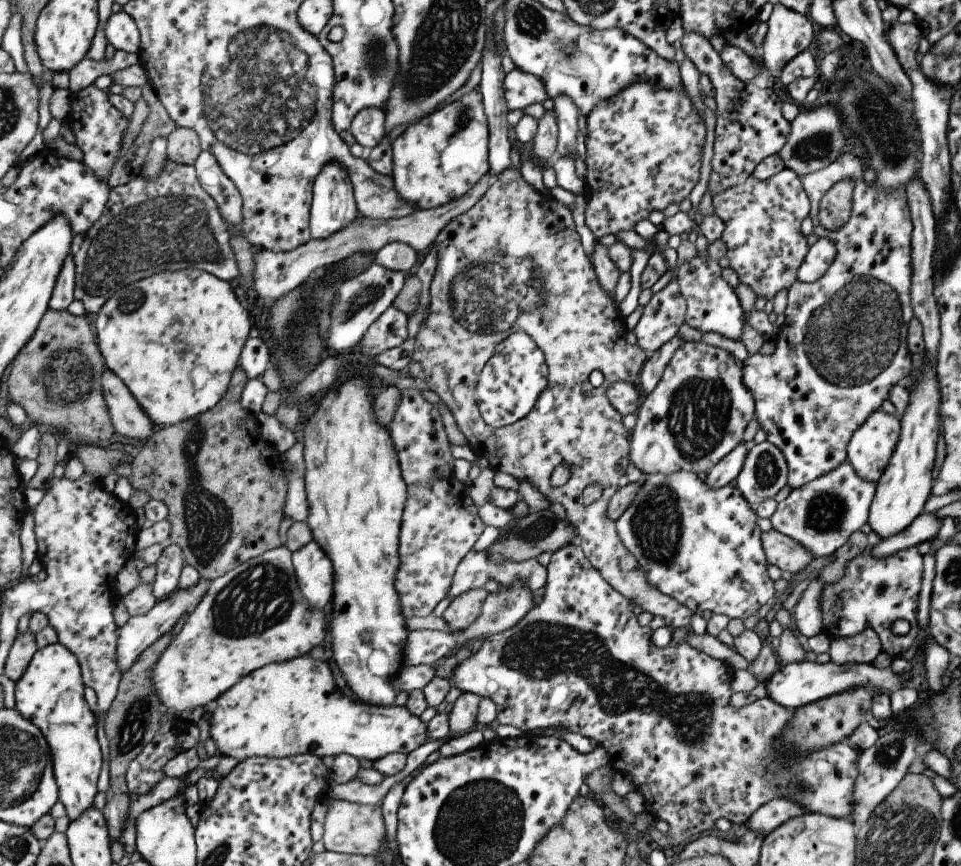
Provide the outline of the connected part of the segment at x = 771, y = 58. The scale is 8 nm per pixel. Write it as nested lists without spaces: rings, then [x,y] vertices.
[[[778,2],[767,21],[768,31],[760,49],[761,62],[772,77],[814,40],[814,26],[808,15],[794,12]]]

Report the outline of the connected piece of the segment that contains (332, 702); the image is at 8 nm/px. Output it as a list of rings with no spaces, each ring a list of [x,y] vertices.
[[[302,656],[302,658],[296,658],[296,660],[288,660],[288,662],[282,662],[282,664],[270,664],[266,668],[260,668],[239,680],[232,688],[229,688],[226,692],[223,692],[214,700],[215,708],[212,712],[212,718],[210,718],[210,738],[214,740],[216,745],[217,753],[223,756],[232,756],[236,758],[238,762],[243,760],[248,760],[254,757],[266,757],[266,758],[286,758],[289,756],[298,756],[299,754],[314,753],[321,759],[326,756],[338,756],[339,754],[349,754],[354,758],[357,758],[363,763],[375,762],[384,758],[390,753],[402,753],[405,755],[410,754],[412,750],[422,746],[428,740],[426,736],[427,723],[422,722],[419,716],[415,714],[410,714],[406,707],[397,706],[392,704],[392,706],[376,706],[376,704],[364,704],[359,700],[353,701],[346,698],[342,692],[338,692],[336,684],[334,684],[334,676],[330,672],[330,666],[326,662],[320,662],[320,660],[314,660],[310,656]]]

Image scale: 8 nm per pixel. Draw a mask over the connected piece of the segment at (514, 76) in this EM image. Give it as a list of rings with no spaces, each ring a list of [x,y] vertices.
[[[518,67],[505,74],[504,84],[509,110],[524,110],[532,104],[542,104],[549,98],[542,80]]]

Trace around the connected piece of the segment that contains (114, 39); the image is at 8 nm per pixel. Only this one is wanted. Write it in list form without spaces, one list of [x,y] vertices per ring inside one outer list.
[[[123,9],[112,13],[112,16],[108,18],[104,34],[106,34],[108,44],[112,44],[117,50],[139,52],[141,36],[138,27],[132,16]]]

